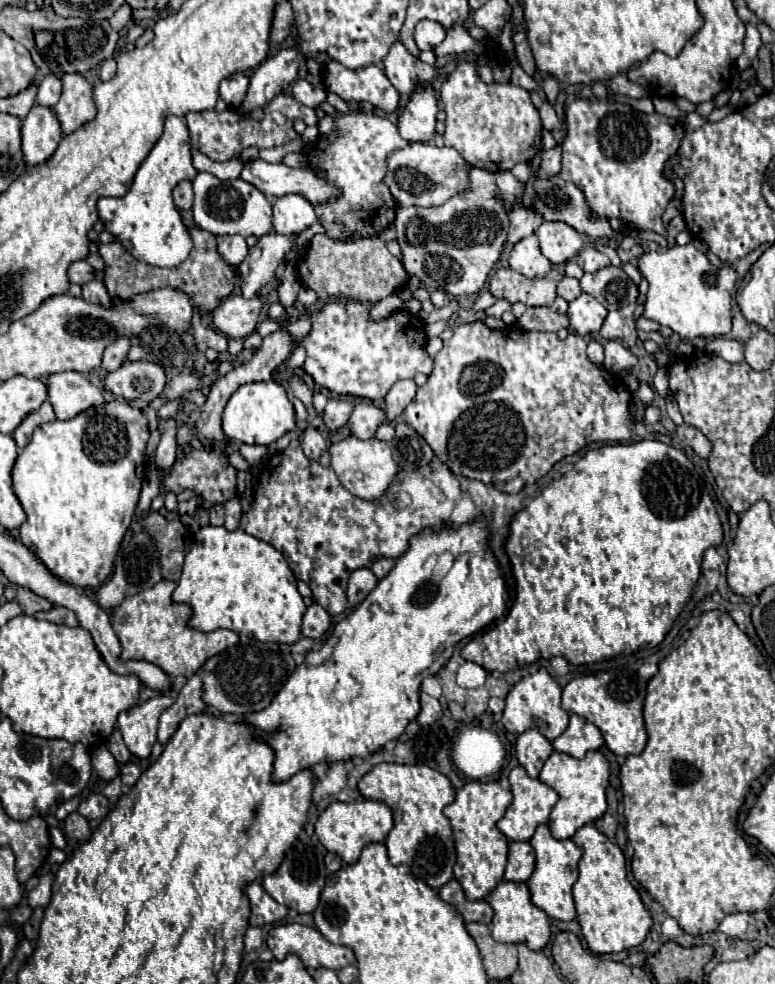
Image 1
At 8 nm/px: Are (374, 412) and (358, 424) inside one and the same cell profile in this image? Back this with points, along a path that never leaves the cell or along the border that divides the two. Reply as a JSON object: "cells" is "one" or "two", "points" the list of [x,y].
{"cells":"one","points":[[357,416]]}

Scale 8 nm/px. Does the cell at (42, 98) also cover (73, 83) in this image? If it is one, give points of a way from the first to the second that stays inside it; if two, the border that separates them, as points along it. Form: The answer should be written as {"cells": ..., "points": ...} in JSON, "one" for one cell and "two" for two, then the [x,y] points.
{"cells":"two","points":[[53,107],[58,103],[58,100],[60,100],[60,96],[62,95],[63,84],[61,81],[60,74]]}

